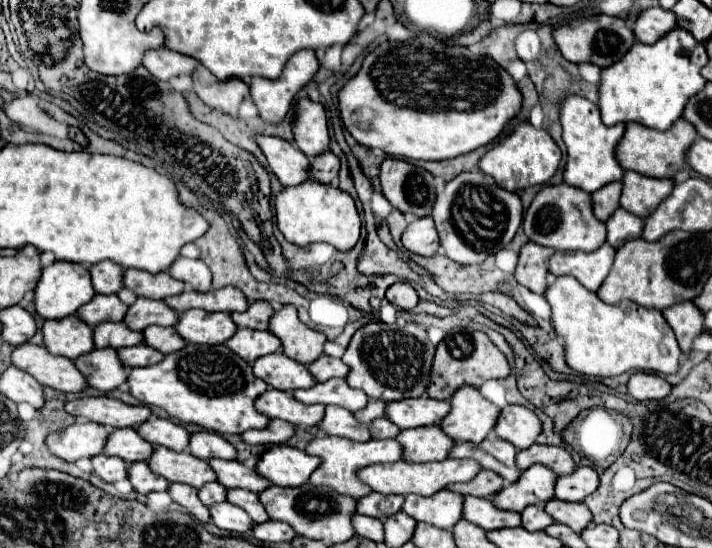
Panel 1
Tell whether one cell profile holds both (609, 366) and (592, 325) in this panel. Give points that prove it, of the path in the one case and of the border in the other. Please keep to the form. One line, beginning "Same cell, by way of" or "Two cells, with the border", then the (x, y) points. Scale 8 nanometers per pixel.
Same cell, by way of (607, 355)

